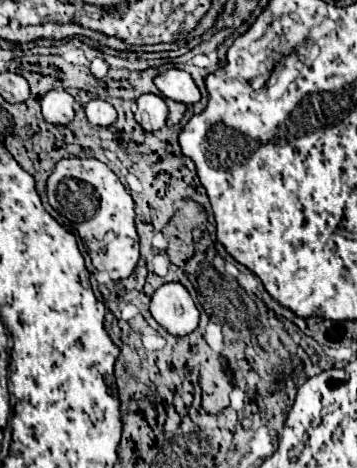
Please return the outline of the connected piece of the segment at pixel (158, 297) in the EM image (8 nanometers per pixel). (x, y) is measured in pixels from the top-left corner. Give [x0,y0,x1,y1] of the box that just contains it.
[150,283,200,337]

